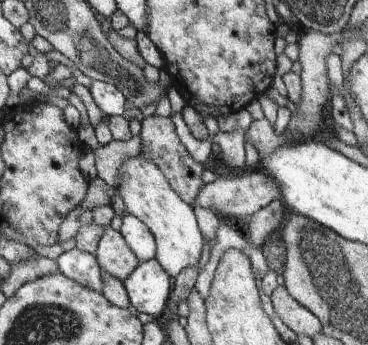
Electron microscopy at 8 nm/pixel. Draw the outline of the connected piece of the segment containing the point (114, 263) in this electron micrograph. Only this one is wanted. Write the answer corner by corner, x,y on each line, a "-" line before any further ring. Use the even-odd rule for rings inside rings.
111,225
106,227
103,236
99,239
95,256
101,267
119,280
126,280
139,267
134,250
127,244
127,240
123,234
112,229

